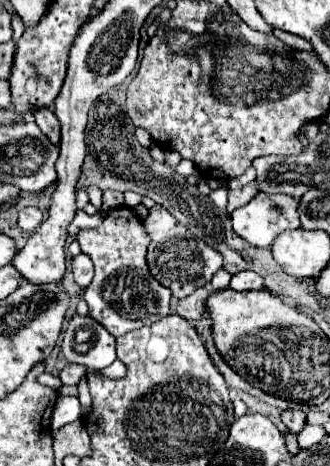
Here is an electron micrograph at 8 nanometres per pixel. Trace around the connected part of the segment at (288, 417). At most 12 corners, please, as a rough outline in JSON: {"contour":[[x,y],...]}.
{"contour":[[299,409],[281,413],[285,427],[299,433],[305,425],[305,413]]}

